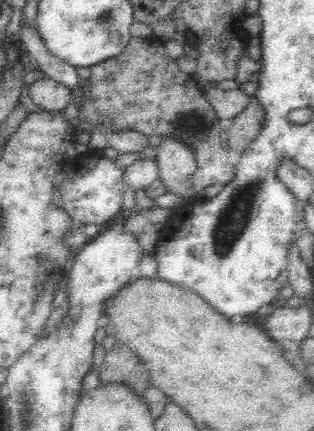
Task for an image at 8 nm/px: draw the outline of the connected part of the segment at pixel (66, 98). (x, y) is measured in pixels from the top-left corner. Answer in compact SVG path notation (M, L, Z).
M46 77L28 85L28 94L43 111L61 111L71 102L70 89Z

